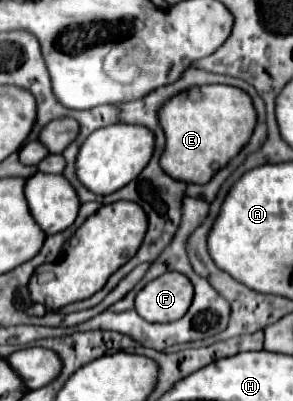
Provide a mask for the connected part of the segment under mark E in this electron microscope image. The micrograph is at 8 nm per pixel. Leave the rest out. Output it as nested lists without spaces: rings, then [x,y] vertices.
[[[201,85],[179,91],[161,105],[157,117],[165,133],[165,149],[159,157],[161,169],[177,181],[201,185],[241,151],[257,121],[251,97],[231,85]]]

